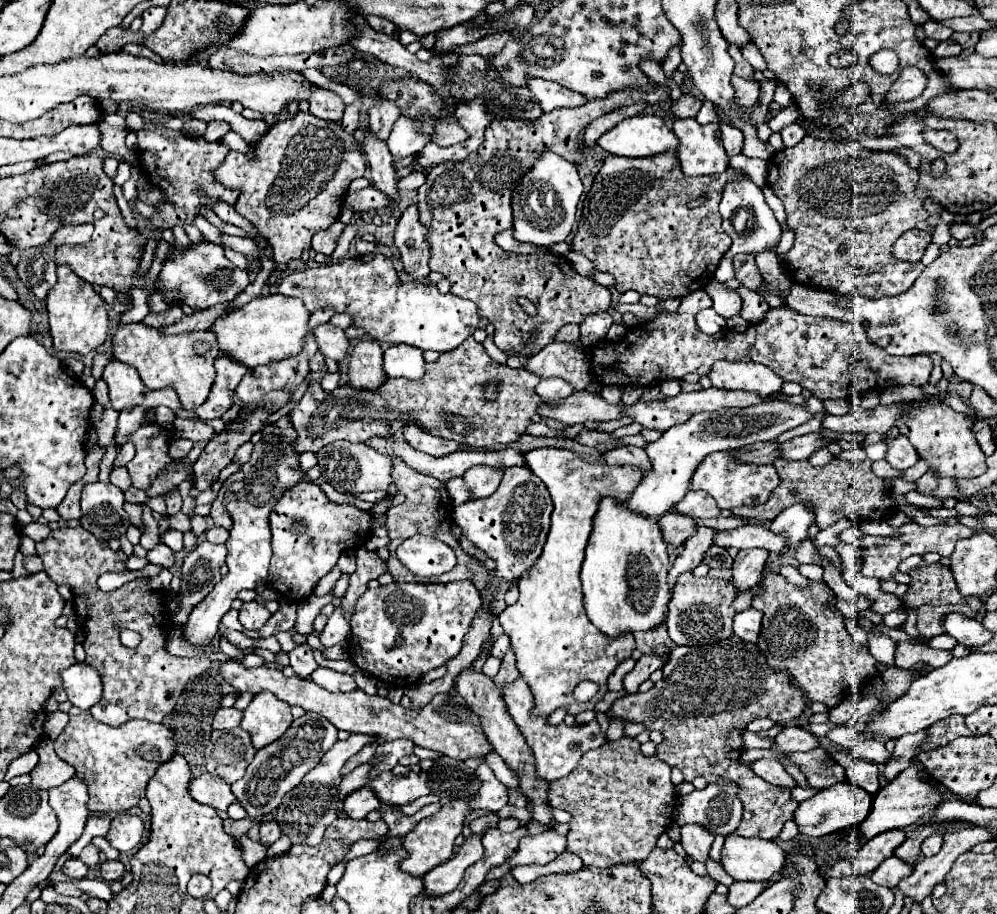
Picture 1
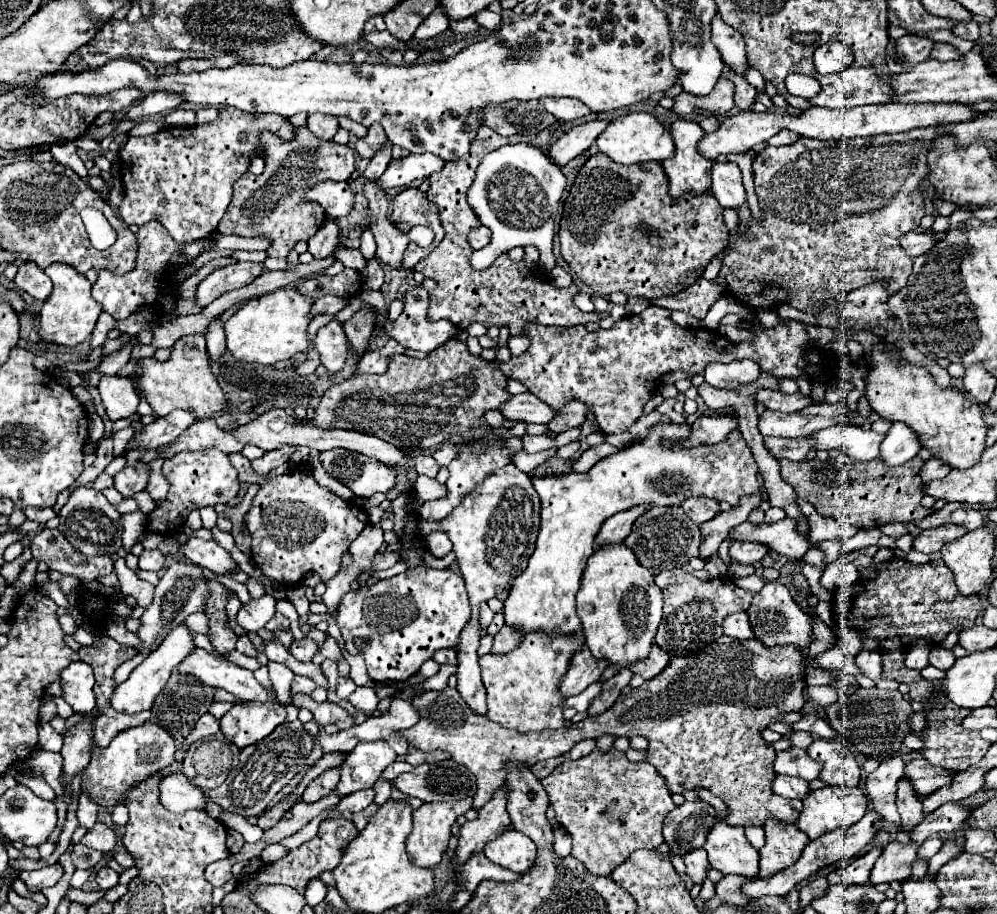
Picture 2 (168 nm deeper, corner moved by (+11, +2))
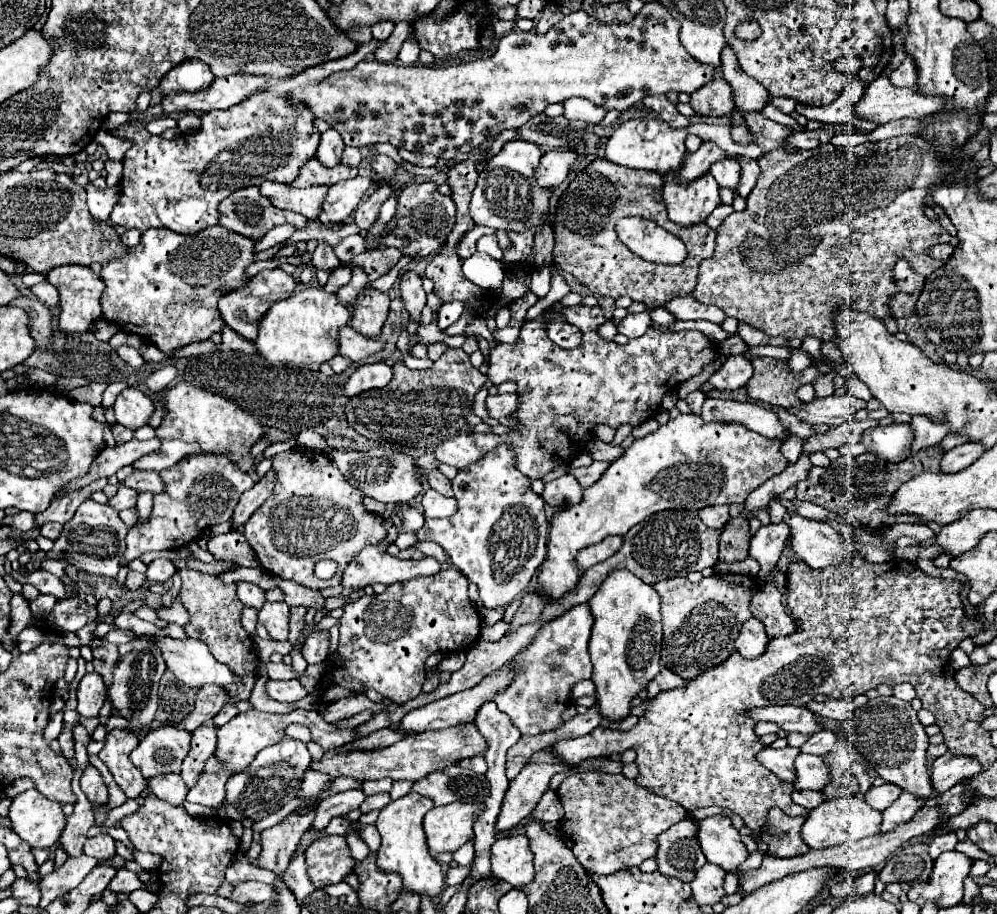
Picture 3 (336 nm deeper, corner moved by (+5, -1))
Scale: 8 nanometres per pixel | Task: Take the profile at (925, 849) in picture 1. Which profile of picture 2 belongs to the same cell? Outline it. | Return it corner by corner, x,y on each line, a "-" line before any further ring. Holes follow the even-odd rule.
934,835
934,837
928,837
928,839
918,847
918,857
924,859
924,861
928,861
934,853
940,851
940,847
942,847
942,843
940,843
940,839
938,839
936,835

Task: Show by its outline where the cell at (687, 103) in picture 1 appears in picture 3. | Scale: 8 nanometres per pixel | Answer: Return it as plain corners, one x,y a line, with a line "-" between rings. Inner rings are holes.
716,76
714,80
710,80
706,86
698,88
690,96
690,106
700,116
710,116
710,118
728,116
734,110
732,88
730,88
730,84
724,78

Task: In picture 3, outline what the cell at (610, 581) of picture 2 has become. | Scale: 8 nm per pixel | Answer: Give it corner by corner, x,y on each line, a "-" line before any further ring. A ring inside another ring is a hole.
616,570
608,574
588,604
594,616
588,652
594,666
592,682
596,688
596,706
602,718
620,722
630,716
632,700
658,676
662,668
660,598
650,584
630,576
626,570

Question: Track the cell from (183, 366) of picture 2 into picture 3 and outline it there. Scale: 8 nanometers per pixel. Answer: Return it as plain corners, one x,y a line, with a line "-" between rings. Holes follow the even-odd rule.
182,382
168,390
166,394
166,408
168,414
162,422
162,426
156,430
156,438
178,438
184,442
196,442
202,448
202,454
216,454
226,456
230,462
234,462
242,472
250,472
256,464
250,450
252,446
264,436
262,424
244,412
234,402
210,394
202,388
196,388
188,382

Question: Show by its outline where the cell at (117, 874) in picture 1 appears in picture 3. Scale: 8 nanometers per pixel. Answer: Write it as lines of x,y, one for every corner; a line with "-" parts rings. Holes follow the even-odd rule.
120,868
120,870
116,872
116,876
112,878
112,882
110,882
108,888
110,888
112,892
116,892
116,894
118,894
118,892
130,894
130,892
142,888
142,880
138,878
138,874
134,874
134,872
126,870
126,868

